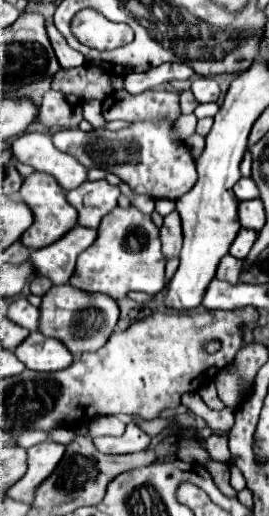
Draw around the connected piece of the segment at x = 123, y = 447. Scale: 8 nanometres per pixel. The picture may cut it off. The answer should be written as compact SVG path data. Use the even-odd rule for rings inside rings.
M135 423L127 425L127 431L121 437L99 437L93 439L99 453L137 453L151 445L151 437L143 433Z

